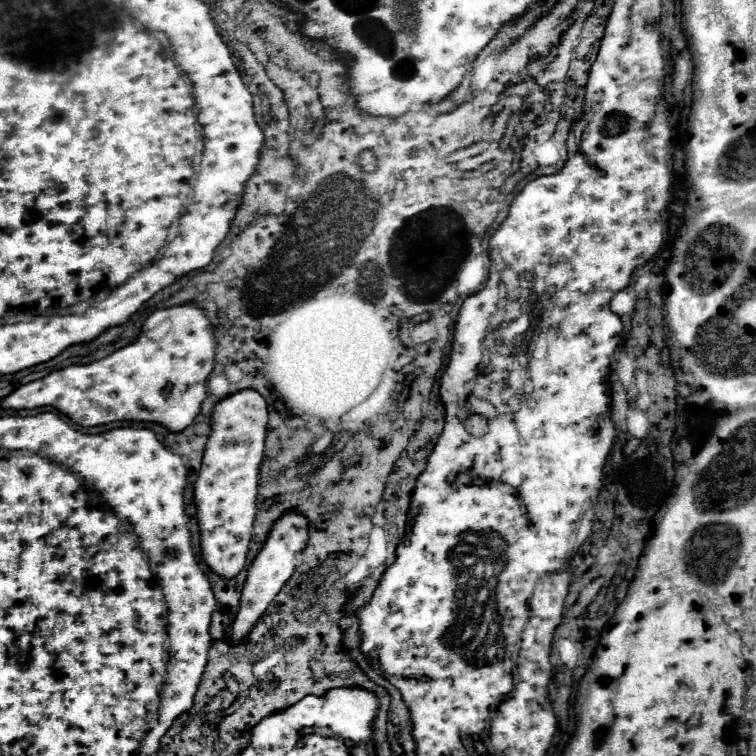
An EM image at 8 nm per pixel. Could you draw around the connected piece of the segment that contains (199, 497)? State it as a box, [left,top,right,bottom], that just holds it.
[194,390,268,580]

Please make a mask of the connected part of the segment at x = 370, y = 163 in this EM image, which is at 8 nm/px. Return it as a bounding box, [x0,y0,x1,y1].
[358,150,376,172]

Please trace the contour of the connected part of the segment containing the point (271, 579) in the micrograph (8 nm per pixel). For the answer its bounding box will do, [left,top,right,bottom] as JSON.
[226,510,308,646]

